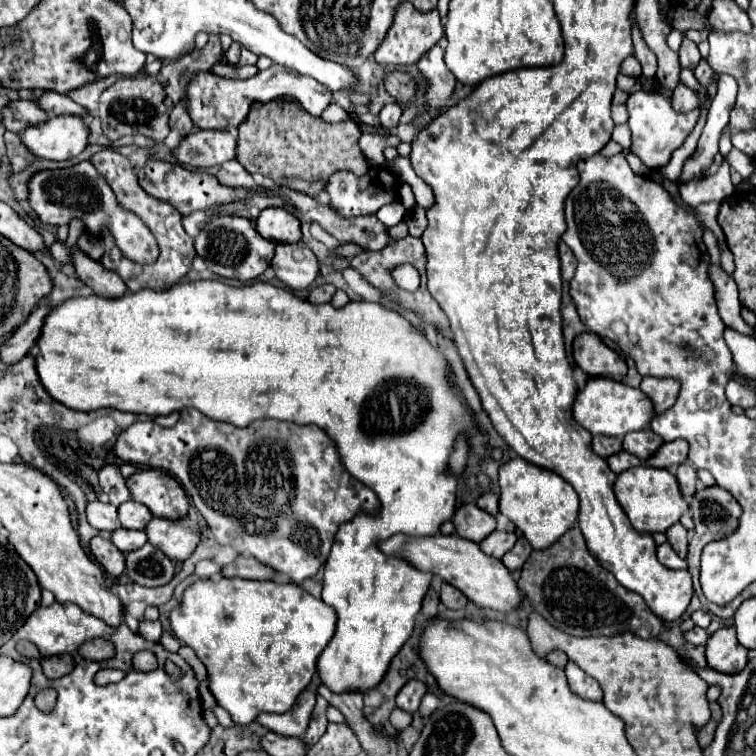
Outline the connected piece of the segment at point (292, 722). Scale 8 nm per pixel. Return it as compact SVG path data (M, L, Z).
M305 689L297 703L293 705L291 711L283 713L283 715L275 715L275 713L263 713L257 721L261 725L265 725L267 729L285 735L285 737L303 737L303 733L307 731L311 713L315 707L315 693L311 689Z

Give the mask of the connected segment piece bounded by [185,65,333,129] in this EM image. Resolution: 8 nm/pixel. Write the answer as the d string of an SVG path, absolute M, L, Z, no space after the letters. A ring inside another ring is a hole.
M271 65L269 69L265 71L259 71L255 77L251 79L225 79L225 77L219 77L211 71L205 71L205 73L197 73L187 89L185 89L185 95L189 97L189 115L195 123L195 127L199 129L227 129L227 127L239 127L247 113L249 113L249 107L255 103L255 101L271 101L271 99L277 99L277 97L283 97L283 95L289 95L289 97L295 97L311 115L321 115L323 109L331 103L331 93L329 89L325 89L323 85L319 85L315 79L311 77L303 77L283 65Z

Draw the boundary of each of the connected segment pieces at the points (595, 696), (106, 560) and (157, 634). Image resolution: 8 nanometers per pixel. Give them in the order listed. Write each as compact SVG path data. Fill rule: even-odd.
M567 663L565 675L567 675L569 689L577 697L587 699L587 701L601 701L603 699L603 691L601 691L599 683L593 677L589 677L587 673L583 673L575 663Z
M97 535L91 543L89 543L89 549L95 557L95 561L113 577L119 577L125 569L125 555L109 541L109 539L103 539L101 535Z
M147 621L147 623L139 623L139 635L143 637L143 639L147 639L147 641L159 641L161 639L161 625L159 623L151 623L151 621Z

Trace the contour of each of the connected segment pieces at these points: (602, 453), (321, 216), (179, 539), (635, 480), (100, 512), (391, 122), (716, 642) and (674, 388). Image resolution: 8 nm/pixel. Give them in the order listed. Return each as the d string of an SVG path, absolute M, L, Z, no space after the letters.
M607 435L593 437L593 451L603 459L607 459L613 453L619 453L621 449L623 449L623 445L621 445L619 437L607 437Z
M285 189L283 195L289 205L299 209L299 213L303 213L309 221L317 221L341 245L355 243L363 249L377 251L383 249L383 245L387 245L389 241L387 227L377 219L377 215L351 217L351 221L347 221L347 217L339 217L339 213L331 209L331 205L321 205L317 199L309 195L291 189Z
M153 517L145 527L147 539L157 549L163 549L171 561L185 561L197 549L199 543L199 525L189 517L179 521L169 521L161 517Z
M649 465L631 467L623 475L619 475L615 481L615 497L623 507L623 511L627 513L631 525L639 533L651 533L651 535L665 533L689 509L689 503L683 499L675 475L667 469L655 469Z
M91 501L87 503L87 521L95 529L105 529L105 531L115 531L119 527L119 517L117 517L117 507L115 505L105 505L101 501Z
M389 103L389 105L385 105L385 107L381 109L381 113L379 113L379 121L381 121L381 125L383 125L385 129L395 127L395 125L399 123L401 111L403 111L403 109L401 109L399 103Z
M723 627L709 637L707 665L729 675L739 673L747 665L747 649L737 641L735 627Z
M643 377L641 381L641 391L651 397L651 401L655 403L655 413L663 413L667 411L667 407L671 407L677 397L679 397L679 381L675 379L659 379L659 377Z

